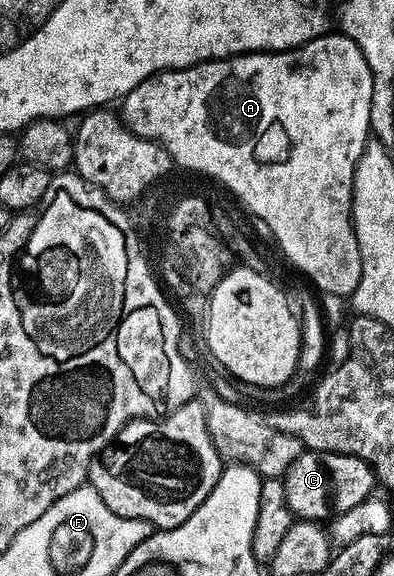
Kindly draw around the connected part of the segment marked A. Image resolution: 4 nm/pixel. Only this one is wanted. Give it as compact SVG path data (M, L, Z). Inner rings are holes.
M332 31L324 37L306 41L296 49L285 49L282 53L241 53L238 57L222 57L219 61L190 65L188 69L166 69L163 73L155 73L122 98L121 120L137 136L162 145L178 168L180 165L183 169L192 169L195 173L204 173L220 181L253 216L260 217L271 228L280 251L308 277L306 280L320 294L332 293L335 297L347 299L354 293L361 279L361 247L357 247L357 235L351 222L351 196L357 163L372 136L369 107L374 99L375 76L371 74L361 47L357 47L357 43L353 43L353 39L344 33Z

